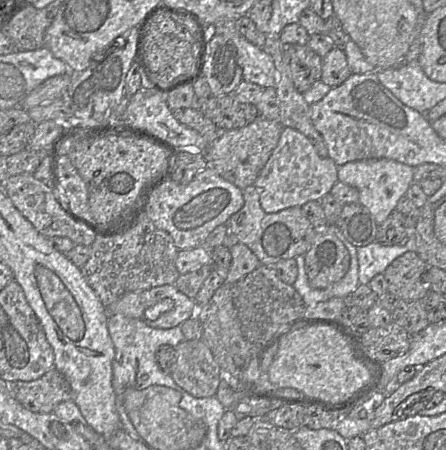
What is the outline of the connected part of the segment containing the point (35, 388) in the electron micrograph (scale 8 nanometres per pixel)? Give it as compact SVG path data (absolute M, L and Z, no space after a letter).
M55 368L36 380L7 383L15 399L26 409L35 413L53 413L58 404L72 400L69 382Z

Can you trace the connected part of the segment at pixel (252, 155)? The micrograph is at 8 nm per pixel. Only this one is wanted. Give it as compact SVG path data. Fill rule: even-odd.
M259 117L242 128L220 131L215 139L209 141L205 151L207 167L242 190L253 185L276 148L283 128L277 120Z

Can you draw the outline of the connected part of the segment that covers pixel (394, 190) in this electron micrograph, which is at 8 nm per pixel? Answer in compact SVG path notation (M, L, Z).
M390 159L353 161L338 167L338 181L358 190L358 202L370 212L378 225L395 211L399 199L406 195L414 182L413 174L413 167Z

